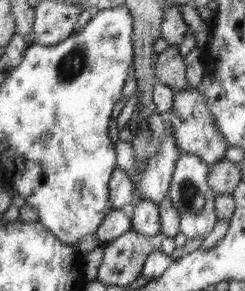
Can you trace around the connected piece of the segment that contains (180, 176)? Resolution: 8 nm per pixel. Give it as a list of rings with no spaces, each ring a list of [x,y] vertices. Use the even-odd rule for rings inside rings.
[[[181,152],[167,197],[172,200],[173,206],[178,210],[180,233],[184,233],[187,239],[193,237],[206,239],[207,235],[210,235],[210,232],[215,228],[214,224],[219,220],[214,205],[217,194],[208,185],[208,172],[209,165],[200,159],[198,154]]]

